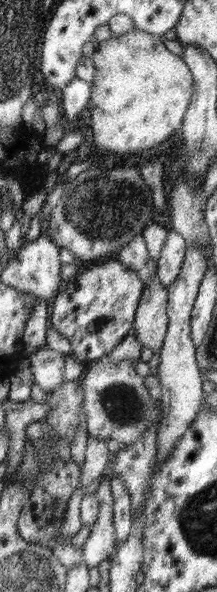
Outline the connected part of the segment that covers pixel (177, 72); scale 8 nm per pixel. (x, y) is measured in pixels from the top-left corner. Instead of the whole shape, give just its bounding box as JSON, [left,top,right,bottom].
[88,28,193,157]

